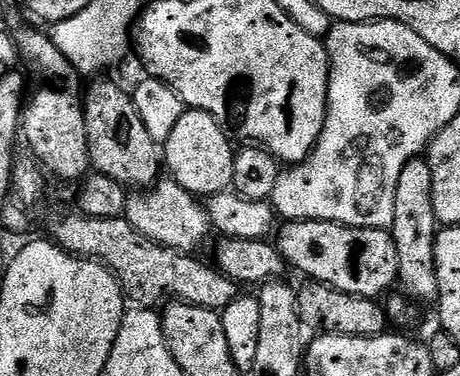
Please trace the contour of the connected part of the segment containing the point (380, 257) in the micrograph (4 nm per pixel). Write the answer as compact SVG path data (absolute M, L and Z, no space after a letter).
M288 220L280 223L273 243L288 269L296 268L308 281L326 284L347 295L378 301L399 279L397 246L386 228L350 228L337 222Z

